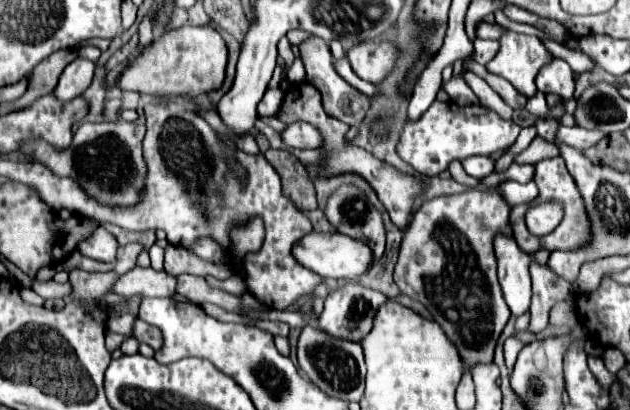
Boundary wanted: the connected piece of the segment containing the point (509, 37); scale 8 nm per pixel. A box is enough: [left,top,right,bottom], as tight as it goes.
[485,30,553,98]

